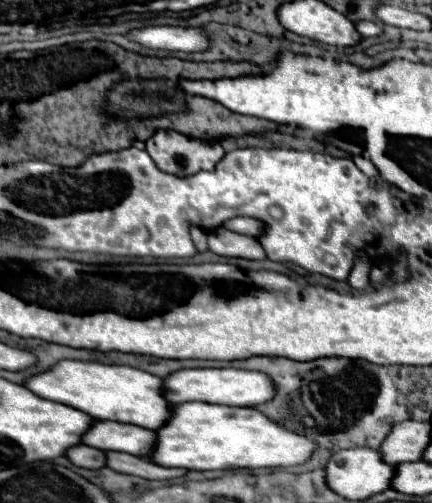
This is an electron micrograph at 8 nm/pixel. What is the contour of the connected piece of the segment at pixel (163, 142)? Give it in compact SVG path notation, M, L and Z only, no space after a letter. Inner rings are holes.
M157 130L145 144L153 162L177 176L191 176L201 168L215 168L225 156L217 140L193 140L173 130Z

